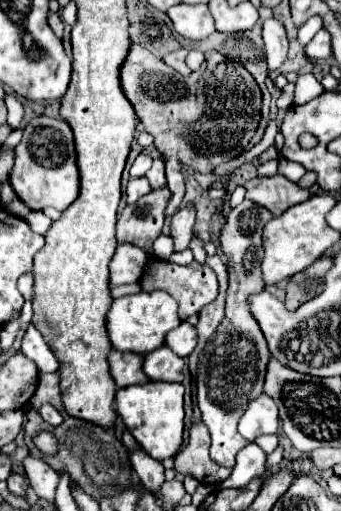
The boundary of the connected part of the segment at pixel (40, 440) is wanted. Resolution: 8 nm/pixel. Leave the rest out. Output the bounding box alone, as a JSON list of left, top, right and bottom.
[35,431,59,456]

